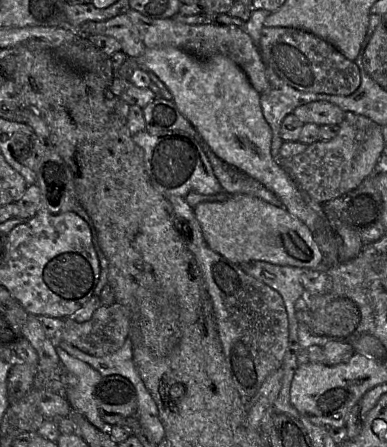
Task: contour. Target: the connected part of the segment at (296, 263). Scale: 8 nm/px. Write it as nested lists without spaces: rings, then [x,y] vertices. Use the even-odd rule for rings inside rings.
[[[232,194],[229,199],[223,202],[201,202],[194,208],[194,213],[200,222],[203,236],[205,241],[207,242],[208,246],[215,252],[219,253],[226,259],[230,260],[231,262],[235,264],[241,264],[242,262],[247,261],[266,261],[272,264],[281,265],[281,266],[288,266],[291,265],[293,267],[298,268],[305,268],[305,269],[312,269],[316,270],[319,267],[321,267],[321,264],[323,262],[323,252],[321,251],[318,243],[315,240],[316,237],[316,231],[312,232],[308,226],[302,222],[297,217],[291,215],[284,207],[282,206],[276,206],[271,203],[268,203],[266,201],[263,201],[260,198],[247,195],[247,194]]]

